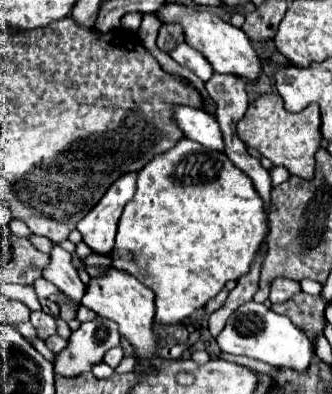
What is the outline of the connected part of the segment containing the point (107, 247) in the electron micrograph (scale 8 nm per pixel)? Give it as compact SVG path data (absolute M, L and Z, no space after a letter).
M137 174L121 176L109 192L93 206L91 212L87 212L85 220L77 224L77 230L83 236L83 242L95 252L95 254L111 254L115 244L115 232L119 216L125 208L125 204L135 194L135 178Z

